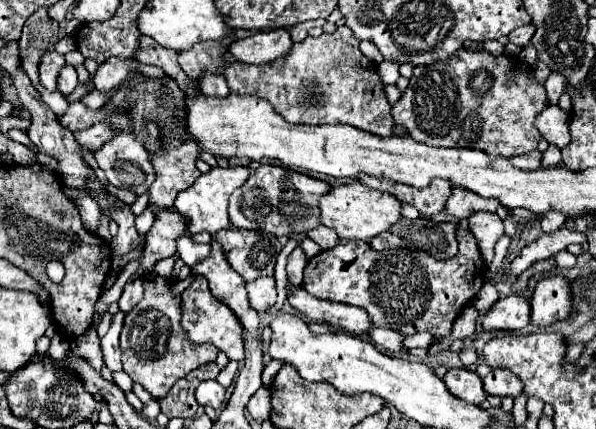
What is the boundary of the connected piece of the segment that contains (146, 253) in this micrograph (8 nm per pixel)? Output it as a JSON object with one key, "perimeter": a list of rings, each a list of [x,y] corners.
{"perimeter":[[[177,210],[157,214],[153,228],[145,236],[147,242],[143,250],[143,268],[139,266],[139,274],[153,270],[153,264],[157,260],[175,256],[177,238],[185,236],[187,232],[189,232],[189,222]]]}

